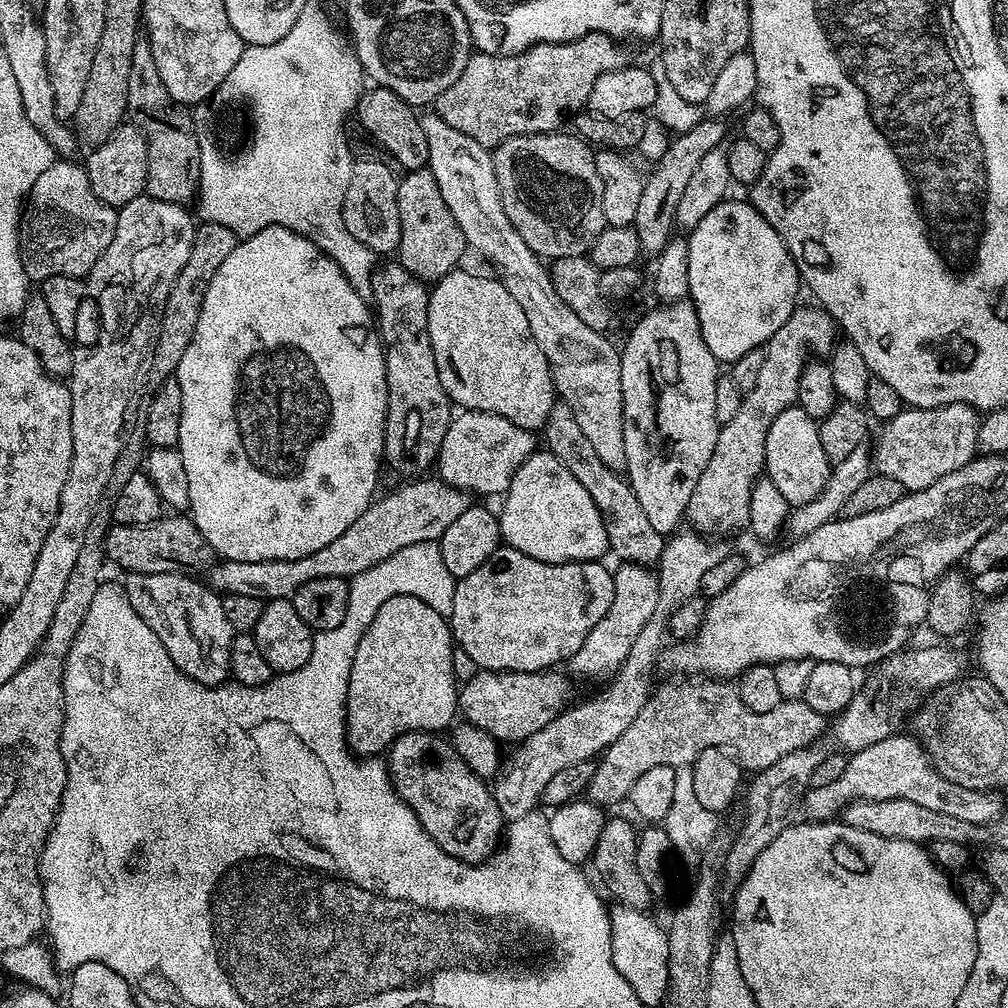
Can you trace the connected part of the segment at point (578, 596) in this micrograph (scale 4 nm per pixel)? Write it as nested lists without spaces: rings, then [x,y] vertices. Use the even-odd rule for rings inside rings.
[[[496,548],[474,574],[456,581],[454,610],[446,617],[455,647],[466,650],[485,672],[543,672],[563,665],[586,642],[586,634],[602,622],[602,614],[614,602],[614,578],[604,566],[594,560],[571,560],[565,564],[538,562],[538,558],[530,558],[513,548]]]

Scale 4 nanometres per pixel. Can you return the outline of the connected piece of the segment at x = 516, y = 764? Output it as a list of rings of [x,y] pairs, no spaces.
[[[677,530],[667,537],[656,572],[658,606],[654,606],[650,622],[642,626],[638,638],[634,638],[634,646],[630,646],[630,654],[611,677],[612,685],[581,704],[573,703],[565,707],[554,718],[554,722],[542,726],[538,734],[530,734],[530,738],[522,741],[517,747],[520,749],[509,760],[507,757],[495,781],[497,784],[494,784],[494,795],[505,821],[511,822],[530,814],[541,803],[546,786],[550,783],[550,778],[554,778],[554,774],[560,773],[565,766],[574,766],[574,762],[596,760],[630,727],[630,722],[638,718],[642,706],[646,706],[654,691],[652,671],[656,668],[656,659],[665,655],[670,644],[668,623],[674,610],[678,610],[682,602],[697,596],[706,570],[711,570],[717,562],[722,562],[722,558],[730,554],[730,548],[726,545],[711,544],[708,541],[711,539],[695,530],[684,531]]]

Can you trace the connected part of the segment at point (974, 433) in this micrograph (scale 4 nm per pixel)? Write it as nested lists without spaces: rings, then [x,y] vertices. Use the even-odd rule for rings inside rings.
[[[947,404],[941,408],[913,408],[905,407],[893,420],[887,421],[880,432],[880,437],[874,444],[874,468],[877,473],[886,478],[894,478],[894,482],[902,482],[908,492],[917,492],[966,466],[976,459],[978,449],[978,432],[980,430],[981,413],[971,408],[969,404]]]

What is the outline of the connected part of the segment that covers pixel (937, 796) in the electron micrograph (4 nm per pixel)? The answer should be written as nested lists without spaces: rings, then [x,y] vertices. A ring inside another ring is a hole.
[[[893,734],[882,738],[882,742],[874,742],[874,746],[866,746],[861,752],[853,752],[848,756],[846,771],[830,786],[812,788],[806,797],[806,808],[813,821],[828,822],[839,817],[848,804],[856,800],[885,800],[886,798],[906,798],[906,802],[918,802],[918,806],[926,806],[930,810],[938,810],[938,814],[950,814],[950,818],[962,818],[962,822],[974,822],[977,826],[988,824],[1005,811],[1006,804],[999,800],[996,792],[979,792],[966,786],[958,786],[946,778],[932,765],[928,753],[913,735],[899,736]]]

